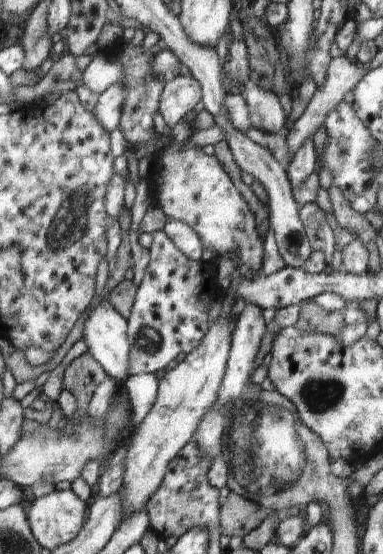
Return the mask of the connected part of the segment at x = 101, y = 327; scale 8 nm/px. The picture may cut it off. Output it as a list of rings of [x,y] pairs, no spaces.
[[[101,302],[93,308],[93,312],[85,321],[81,339],[84,339],[87,345],[87,352],[111,378],[116,380],[118,385],[122,386],[129,377],[128,321],[124,315],[115,310],[111,304],[104,305]]]

